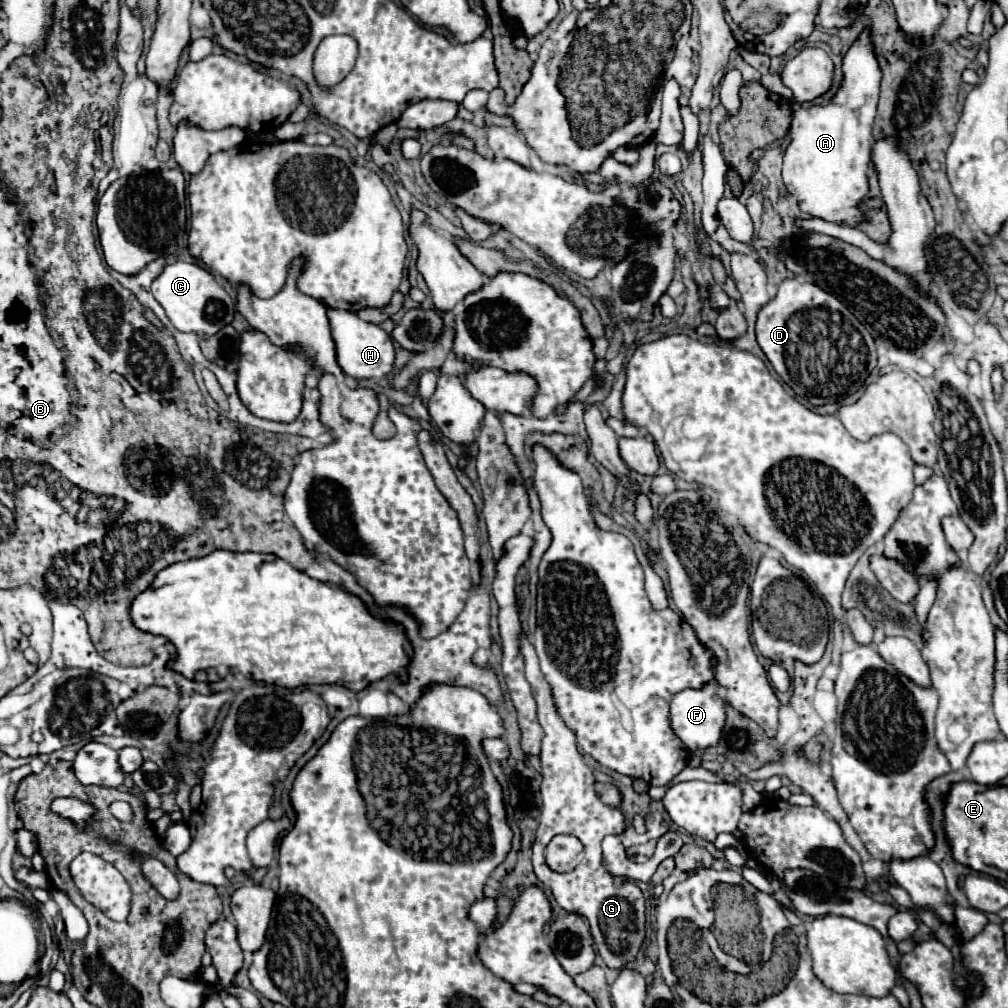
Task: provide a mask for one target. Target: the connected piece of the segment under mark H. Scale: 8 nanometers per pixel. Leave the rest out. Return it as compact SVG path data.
M329 309L329 321L333 329L333 339L337 345L337 361L345 375L353 379L383 379L387 373L393 371L395 363L395 347L393 339L373 323L367 323L357 317L357 313Z

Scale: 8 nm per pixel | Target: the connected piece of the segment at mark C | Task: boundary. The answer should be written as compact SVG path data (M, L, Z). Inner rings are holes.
M175 261L163 269L153 281L153 297L165 309L167 317L179 331L193 331L197 335L215 335L233 321L235 303L223 285L201 265Z

